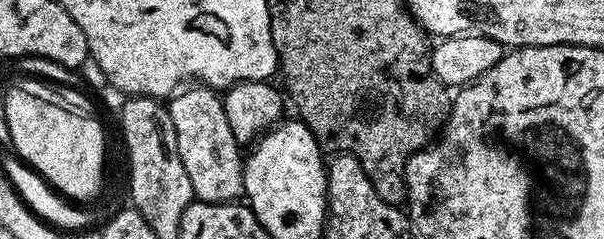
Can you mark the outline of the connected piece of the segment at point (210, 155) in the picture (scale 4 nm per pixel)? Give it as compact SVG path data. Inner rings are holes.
M196 84L193 87L177 93L167 103L168 115L176 133L178 156L182 156L182 168L186 168L186 176L190 176L192 193L199 201L235 202L244 193L244 158L241 143L237 142L234 132L230 132L230 120L226 120L221 95L212 87L203 84Z

